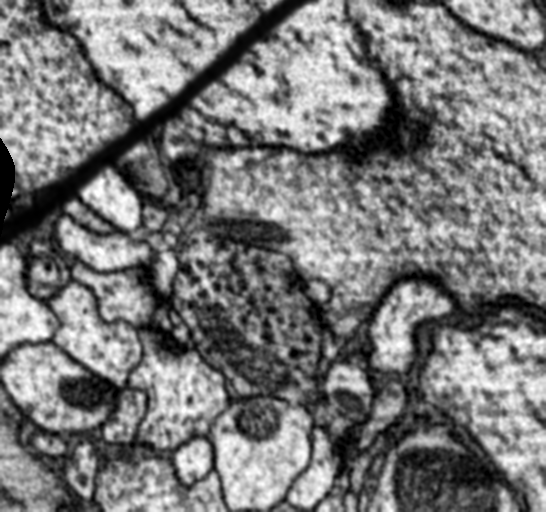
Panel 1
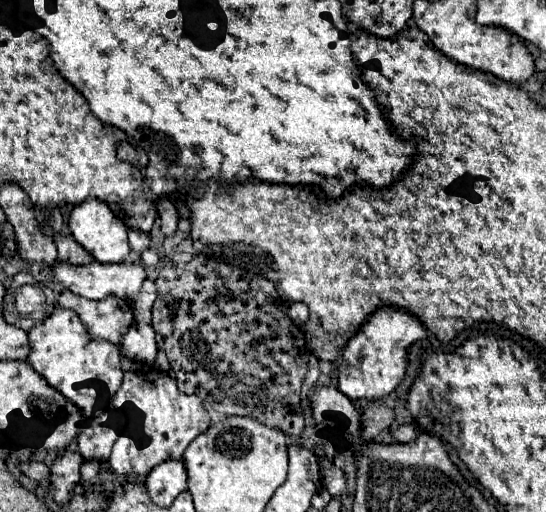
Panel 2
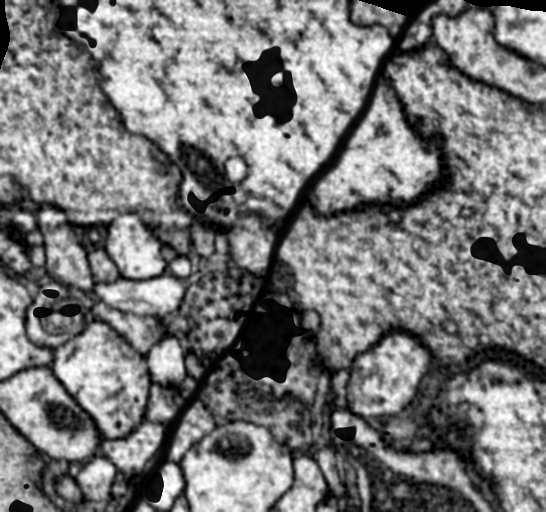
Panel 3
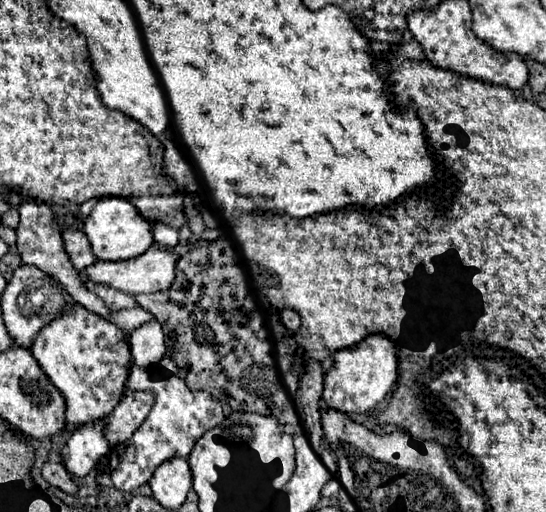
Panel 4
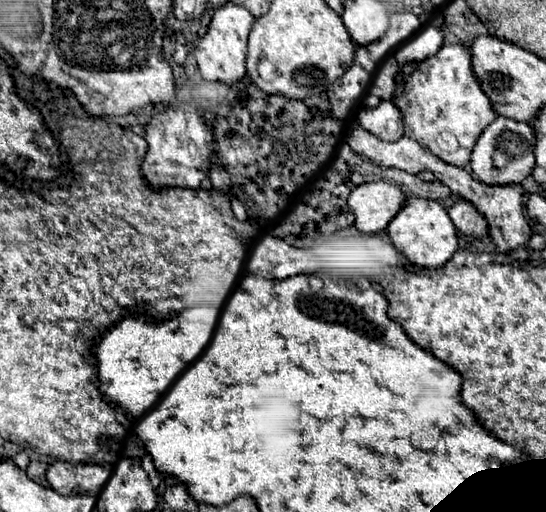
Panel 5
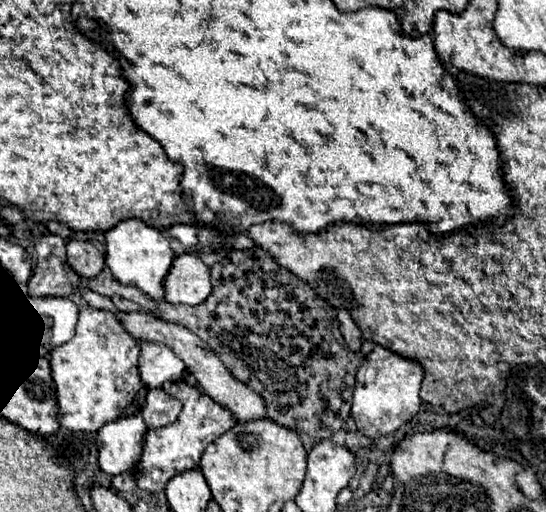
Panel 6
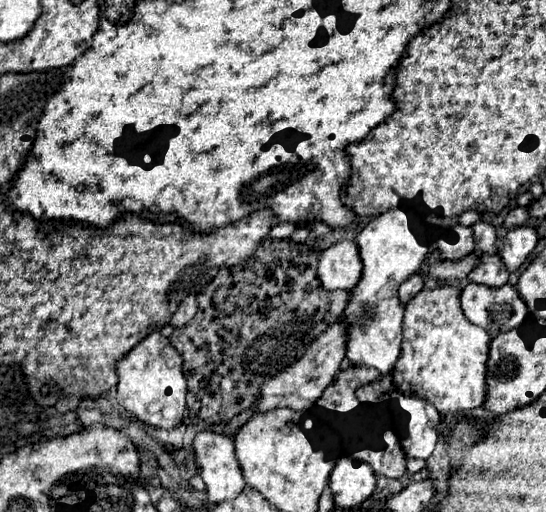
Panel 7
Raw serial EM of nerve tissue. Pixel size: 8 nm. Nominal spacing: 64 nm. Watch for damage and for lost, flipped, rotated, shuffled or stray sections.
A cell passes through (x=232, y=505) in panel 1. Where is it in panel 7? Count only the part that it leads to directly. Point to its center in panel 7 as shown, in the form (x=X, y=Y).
(x=288, y=457)

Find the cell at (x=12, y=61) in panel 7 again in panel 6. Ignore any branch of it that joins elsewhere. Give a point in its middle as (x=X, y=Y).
(x=467, y=41)

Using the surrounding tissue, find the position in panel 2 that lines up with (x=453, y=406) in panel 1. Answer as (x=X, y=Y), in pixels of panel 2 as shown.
(x=430, y=426)

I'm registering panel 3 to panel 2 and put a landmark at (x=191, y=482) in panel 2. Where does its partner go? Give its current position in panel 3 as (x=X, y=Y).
(x=190, y=484)

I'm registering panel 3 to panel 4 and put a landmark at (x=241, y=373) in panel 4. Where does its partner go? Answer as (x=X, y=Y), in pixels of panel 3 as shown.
(x=236, y=385)

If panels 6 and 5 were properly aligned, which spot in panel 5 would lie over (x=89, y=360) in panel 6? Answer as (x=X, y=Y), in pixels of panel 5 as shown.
(x=456, y=119)

